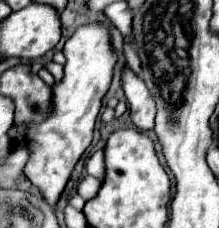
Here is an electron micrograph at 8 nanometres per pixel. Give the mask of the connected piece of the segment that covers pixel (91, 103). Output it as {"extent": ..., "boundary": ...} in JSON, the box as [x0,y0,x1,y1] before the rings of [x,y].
{"extent":[25,23,117,207],"boundary":[[[95,23],[79,27],[67,39],[63,55],[67,59],[65,71],[63,79],[53,85],[51,113],[45,117],[45,121],[25,127],[29,145],[29,161],[25,167],[25,175],[33,181],[33,185],[41,191],[41,195],[51,207],[55,207],[83,151],[91,145],[95,119],[101,109],[101,99],[109,89],[113,67],[117,63],[117,55],[111,49],[107,29]]]}

